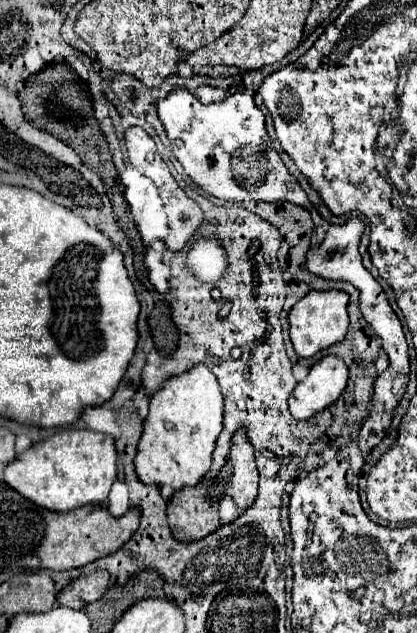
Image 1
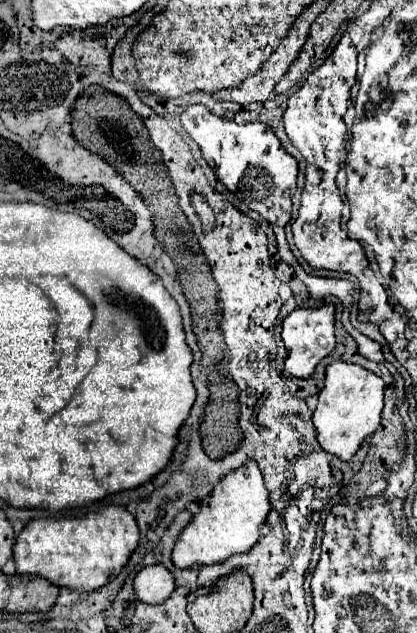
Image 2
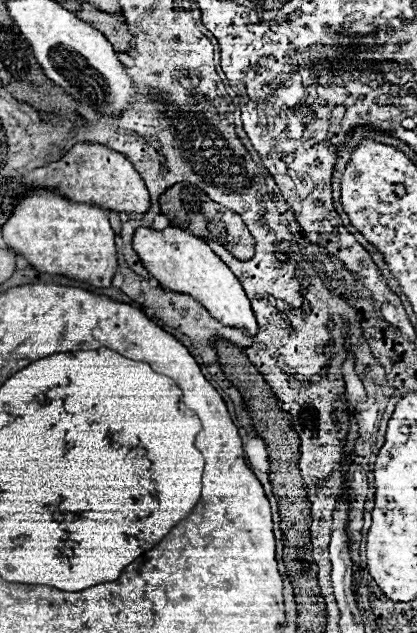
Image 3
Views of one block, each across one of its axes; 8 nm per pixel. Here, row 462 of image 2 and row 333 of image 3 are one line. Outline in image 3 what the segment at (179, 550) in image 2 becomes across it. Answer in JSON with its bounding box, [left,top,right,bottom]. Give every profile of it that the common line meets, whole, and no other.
[132,226,258,336]

